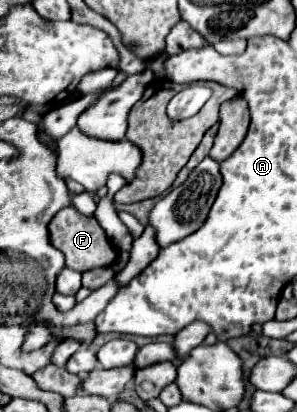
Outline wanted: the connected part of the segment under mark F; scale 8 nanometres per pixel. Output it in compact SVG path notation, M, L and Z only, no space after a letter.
M72 205L54 215L54 219L48 225L48 231L50 231L50 243L64 253L66 267L70 267L70 269L84 273L84 271L90 271L96 267L110 267L118 259L118 249L108 241L104 229L98 225L98 221L94 217L84 217Z

